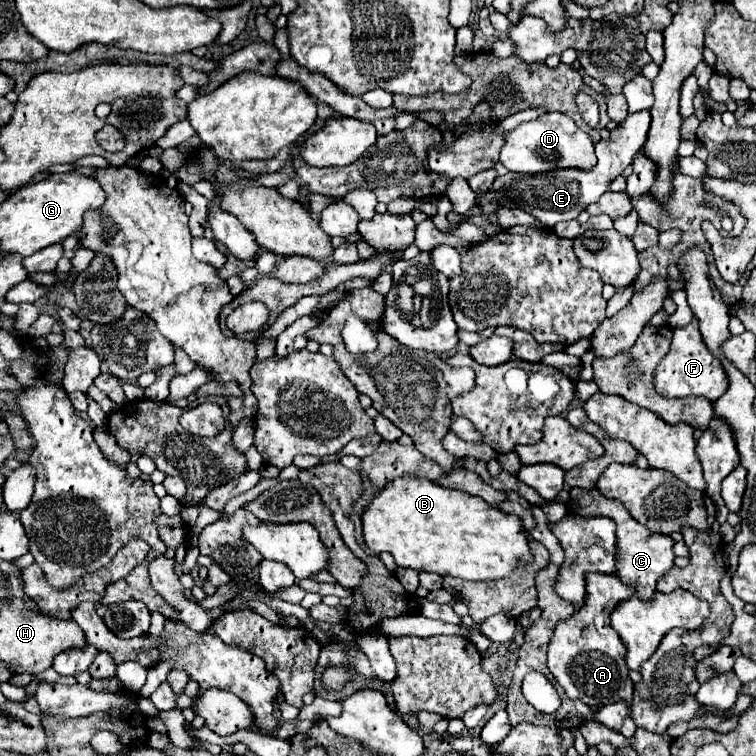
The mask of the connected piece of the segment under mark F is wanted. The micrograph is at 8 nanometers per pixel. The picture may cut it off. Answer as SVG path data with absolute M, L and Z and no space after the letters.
M693 320L685 328L673 330L671 350L665 354L661 364L655 370L655 390L663 398L683 398L683 396L705 396L707 400L715 402L719 396L725 394L729 386L725 368L721 360L711 356L709 348L703 344L703 336L699 332L699 322Z

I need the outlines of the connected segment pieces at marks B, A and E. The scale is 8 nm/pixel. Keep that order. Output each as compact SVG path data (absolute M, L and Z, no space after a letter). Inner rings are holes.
M415 476L395 478L375 496L363 514L363 536L375 554L389 552L399 566L435 572L441 576L455 576L471 582L507 578L519 566L519 562L533 560L529 538L523 532L523 524L519 524L517 516L507 516L497 506L491 506L467 492L449 490L431 480Z
M587 574L587 600L569 620L557 624L547 654L549 672L565 690L567 698L581 700L589 708L601 706L605 702L631 702L633 682L629 678L629 668L625 664L627 648L619 640L619 634L611 628L609 622L609 616L615 610L615 606L631 596L633 590L625 586L615 574Z
M641 110L635 114L629 114L615 130L613 136L605 142L599 142L595 146L597 164L589 170L577 170L577 168L555 168L551 172L539 172L539 176L527 176L527 174L515 174L509 172L505 176L497 176L489 190L477 194L477 206L481 206L483 216L495 216L497 210L503 208L527 208L529 214L539 218L545 226L555 226L557 222L569 222L577 220L577 216L595 200L601 198L603 192L609 190L611 182L633 162L637 150L645 144L647 132L649 132L649 110Z

